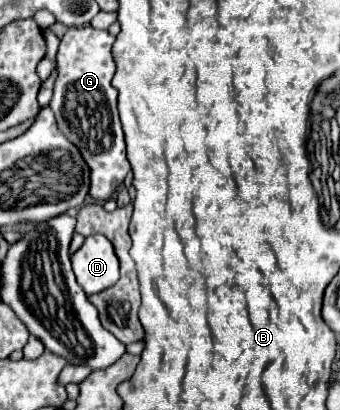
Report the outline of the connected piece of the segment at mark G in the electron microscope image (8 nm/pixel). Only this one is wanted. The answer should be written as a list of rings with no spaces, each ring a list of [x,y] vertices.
[[[92,26],[68,28],[60,40],[58,48],[58,76],[54,86],[54,98],[50,108],[56,114],[58,126],[70,138],[70,142],[82,152],[86,164],[92,170],[90,196],[94,200],[110,200],[124,176],[130,172],[126,160],[126,142],[122,124],[116,110],[118,92],[112,88],[112,76],[116,72],[116,62],[112,56],[114,36],[108,30],[98,30]]]

